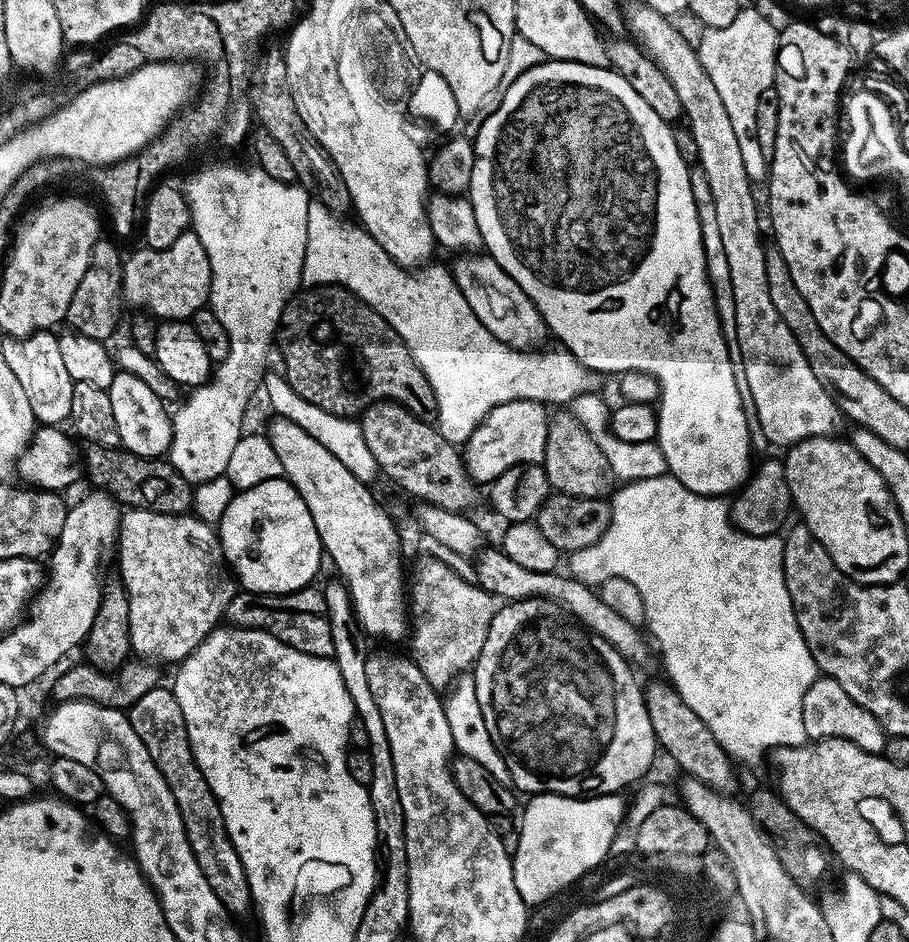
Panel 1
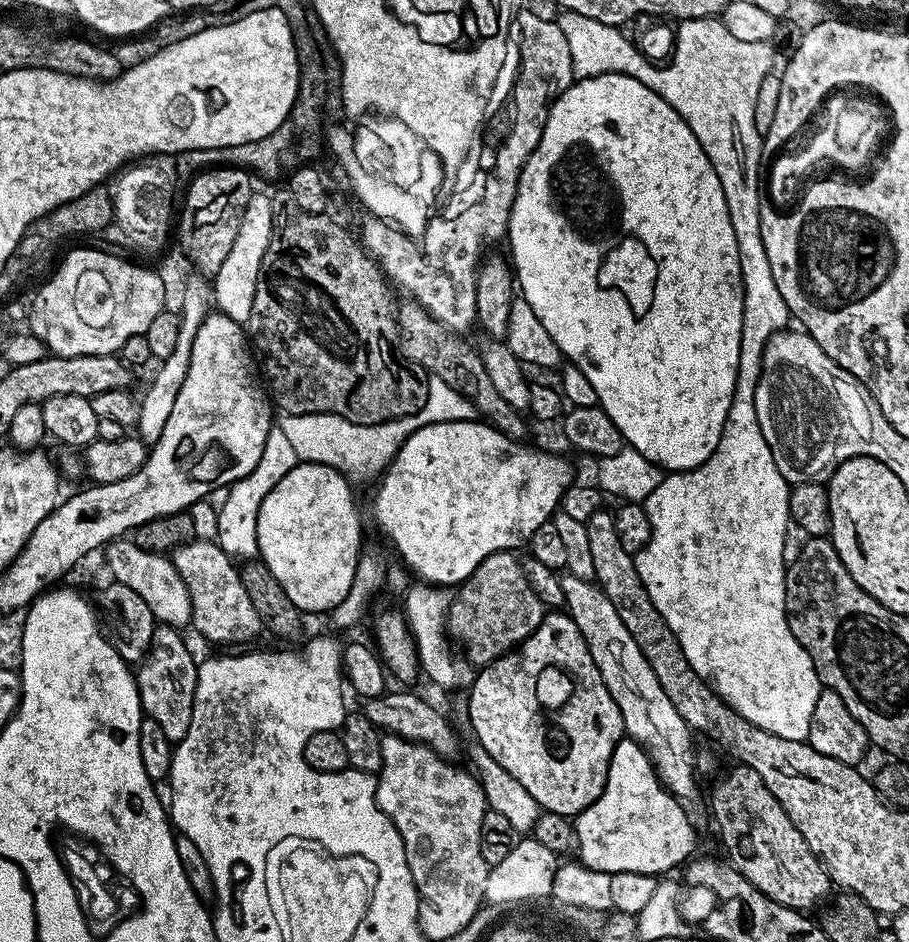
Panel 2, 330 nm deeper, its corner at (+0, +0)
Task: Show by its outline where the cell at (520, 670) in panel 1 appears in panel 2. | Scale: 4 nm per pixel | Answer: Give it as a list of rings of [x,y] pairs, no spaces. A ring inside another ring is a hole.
[[[549,611],[542,618],[540,625],[515,650],[508,652],[505,656],[499,656],[492,664],[483,665],[477,671],[476,680],[467,696],[468,720],[472,723],[473,734],[476,735],[474,737],[475,743],[482,745],[486,754],[490,754],[490,758],[494,758],[494,762],[498,762],[498,766],[502,766],[502,770],[514,774],[514,778],[518,778],[518,782],[522,782],[522,786],[526,786],[526,790],[530,790],[530,798],[534,798],[534,802],[538,802],[543,811],[575,818],[581,812],[586,811],[602,794],[602,790],[606,786],[608,767],[612,761],[616,743],[625,739],[626,733],[622,714],[618,710],[614,698],[610,698],[610,690],[606,690],[606,682],[602,682],[602,674],[598,674],[598,666],[594,666],[594,658],[590,658],[586,638],[582,638],[582,630],[578,630],[578,626],[574,626],[574,622],[569,618],[567,611]]]

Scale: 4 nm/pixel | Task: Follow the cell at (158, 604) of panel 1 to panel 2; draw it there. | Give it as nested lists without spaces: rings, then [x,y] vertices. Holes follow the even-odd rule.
[[[194,539],[171,553],[170,559],[190,594],[193,629],[197,628],[216,644],[244,644],[262,632],[260,619],[254,614],[254,606],[250,606],[250,594],[246,594],[246,586],[242,586],[237,565],[219,544]]]

